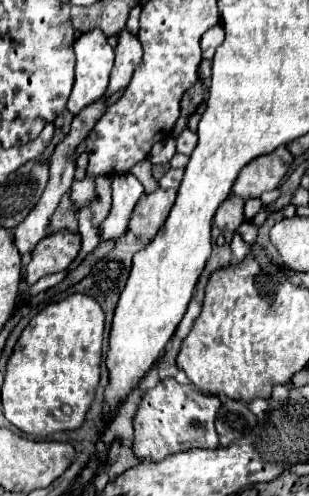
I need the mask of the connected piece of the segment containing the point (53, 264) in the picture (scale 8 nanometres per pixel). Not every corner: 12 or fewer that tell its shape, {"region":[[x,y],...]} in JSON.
{"region":[[48,234],[32,250],[26,284],[66,270],[80,252],[80,234]]}

